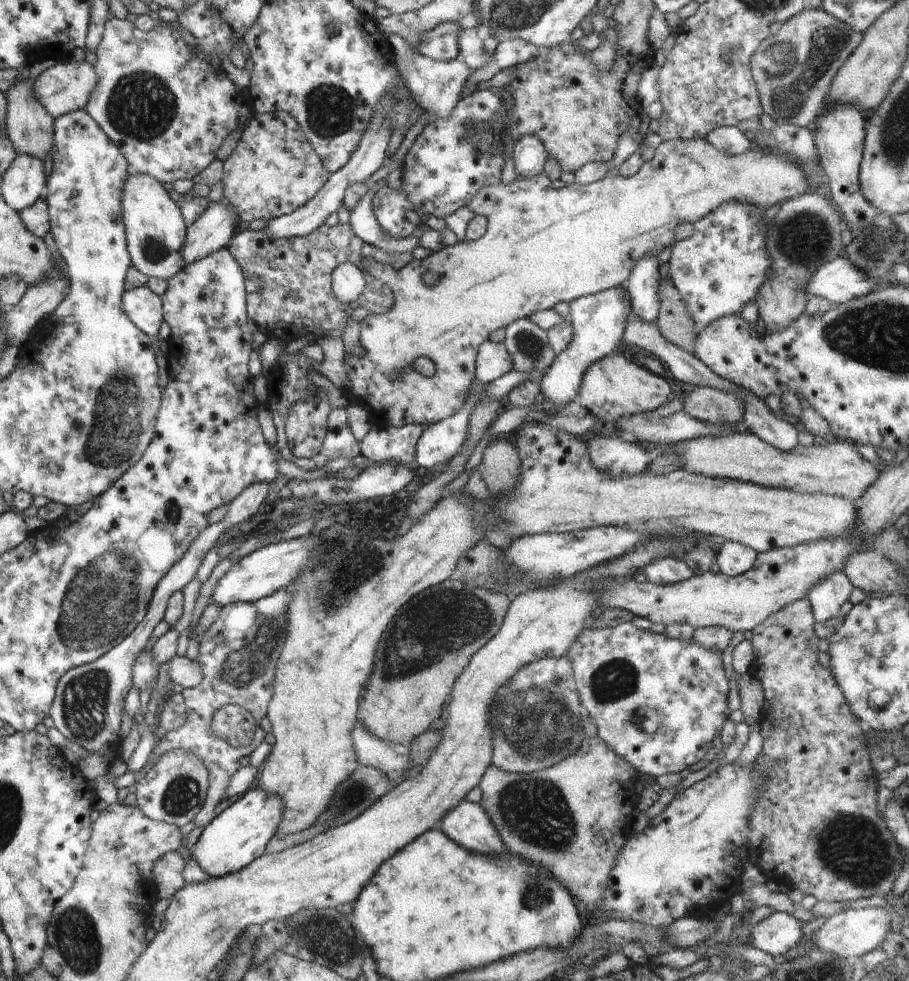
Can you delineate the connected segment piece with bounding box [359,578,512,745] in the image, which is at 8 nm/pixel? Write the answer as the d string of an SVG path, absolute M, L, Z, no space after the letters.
M446 580L434 588L426 588L413 596L390 621L384 630L376 653L374 672L364 688L360 703L361 723L380 740L395 745L412 744L413 740L430 729L430 724L442 714L448 702L454 681L478 652L497 632L503 623L512 596L478 585L464 584L458 580Z

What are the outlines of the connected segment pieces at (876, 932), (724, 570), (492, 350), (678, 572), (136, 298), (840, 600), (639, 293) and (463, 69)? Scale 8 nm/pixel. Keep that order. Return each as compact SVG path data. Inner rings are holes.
M882 906L846 909L828 917L824 925L815 930L814 944L823 951L848 959L855 958L880 946L888 932L892 931L892 917L888 909Z
M726 541L722 542L714 562L718 564L718 570L722 574L735 577L750 570L756 562L758 553L748 545Z
M486 339L477 350L475 378L484 386L513 369L512 359L504 343Z
M664 557L643 568L648 582L657 585L674 584L692 578L695 572L682 560Z
M147 286L126 290L123 309L135 325L150 336L157 336L163 317L163 302Z
M842 571L817 584L808 594L815 622L828 625L838 621L840 607L851 597L853 584Z
M658 257L641 258L632 267L625 287L629 294L631 310L641 321L654 323L659 315L659 274Z
M400 35L389 36L398 68L406 87L418 102L418 106L432 119L446 118L459 101L460 92L471 75L471 70L459 58L449 61L435 61L416 52Z

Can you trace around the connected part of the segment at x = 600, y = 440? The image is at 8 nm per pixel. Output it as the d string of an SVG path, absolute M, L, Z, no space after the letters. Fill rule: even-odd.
M591 435L586 444L594 468L604 471L610 477L638 476L648 470L653 456L642 444L630 442L624 437Z

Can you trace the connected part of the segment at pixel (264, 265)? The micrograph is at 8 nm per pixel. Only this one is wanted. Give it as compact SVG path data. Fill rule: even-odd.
M334 221L333 228L324 224L322 228L312 231L305 237L272 239L264 231L253 231L244 227L239 227L233 234L234 238L227 248L242 266L247 277L248 316L254 320L268 338L277 338L285 344L301 338L306 333L314 336L315 339L319 337L341 338L347 331L353 319L352 312L356 312L356 308L367 308L370 313L376 314L385 313L392 308L394 298L391 288L374 278L368 271L364 271L367 285L361 298L343 303L335 297L331 289L332 271L345 262L351 262L362 270L361 250L365 242L352 232L349 223Z

